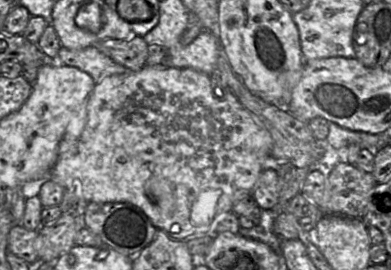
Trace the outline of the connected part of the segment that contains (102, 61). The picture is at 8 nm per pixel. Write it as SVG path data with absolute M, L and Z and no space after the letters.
M61 46L58 56L52 59L52 64L76 67L89 74L96 84L111 75L130 71L94 46L83 49L67 49Z

